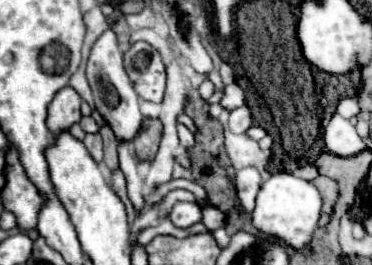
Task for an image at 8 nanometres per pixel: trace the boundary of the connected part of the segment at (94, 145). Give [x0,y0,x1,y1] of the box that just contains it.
[83,134,103,162]

